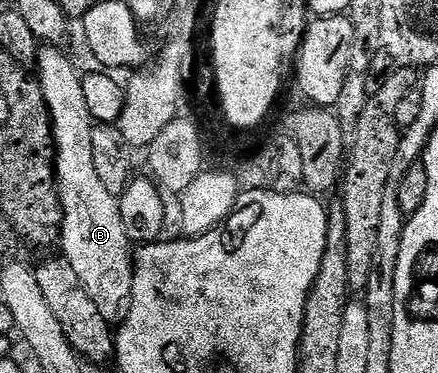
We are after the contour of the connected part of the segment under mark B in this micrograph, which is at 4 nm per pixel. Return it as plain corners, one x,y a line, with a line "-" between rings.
59,46
40,47
38,68
37,79
41,94
45,94
55,135
55,184
59,187
63,211
61,255
73,266
77,278
81,278
81,286
93,298
97,310
101,310
106,320
115,322
124,315
131,298
133,241
125,230
119,200
105,190
93,166
93,121
85,102
83,76

